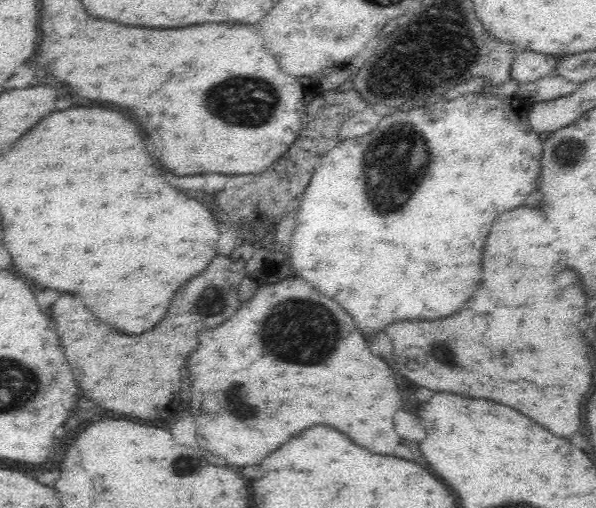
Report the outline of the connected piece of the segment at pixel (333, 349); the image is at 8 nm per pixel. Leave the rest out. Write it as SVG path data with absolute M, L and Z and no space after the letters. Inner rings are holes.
M296 276L296 278L283 278L282 282L276 282L274 284L262 284L258 285L258 290L255 290L254 298L244 302L240 306L240 310L230 318L226 320L224 324L216 326L214 330L202 330L198 332L198 348L196 352L190 354L188 358L188 372L190 372L190 384L192 384L192 414L196 418L196 424L198 424L198 434L196 434L196 442L198 446L204 446L212 452L216 452L218 456L222 456L228 464L234 464L234 466L252 466L252 464L260 464L268 452L274 452L276 448L280 448L284 442L290 440L290 436L296 436L298 432L302 432L304 428L310 428L314 424L328 424L328 426L334 426L336 430L340 430L342 434L346 434L350 440L354 440L358 446L374 452L374 454L388 454L392 456L394 454L394 448L400 444L400 438L398 434L394 432L394 426L392 426L392 420L394 420L394 414L400 410L400 392L398 392L398 386L396 386L396 380L392 376L392 370L386 362L378 360L364 336L358 332L354 320L330 298L318 294L314 288L310 288L303 278ZM206 398L216 398L216 404L226 404L224 410L230 410L228 404L238 404L238 412L242 414L210 414L210 416L202 416L200 412L200 406L198 404L204 404Z

